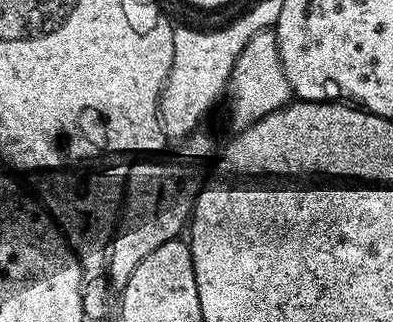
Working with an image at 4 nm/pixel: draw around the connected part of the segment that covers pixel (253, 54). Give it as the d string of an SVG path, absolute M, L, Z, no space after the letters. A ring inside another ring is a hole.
M264 29L253 35L244 51L240 53L240 57L236 59L228 86L230 121L234 124L235 130L246 129L252 123L264 119L264 115L290 104L292 94L288 75L284 75L284 67L278 64L279 59L278 40L270 29Z

